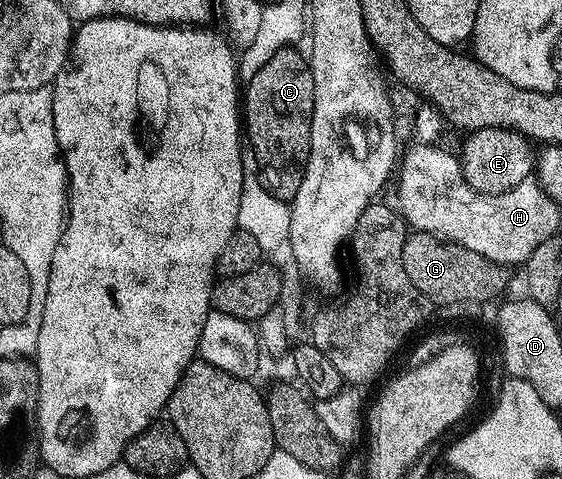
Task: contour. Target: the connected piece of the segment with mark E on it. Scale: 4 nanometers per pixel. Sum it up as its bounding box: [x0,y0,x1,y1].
[458,126,534,194]

